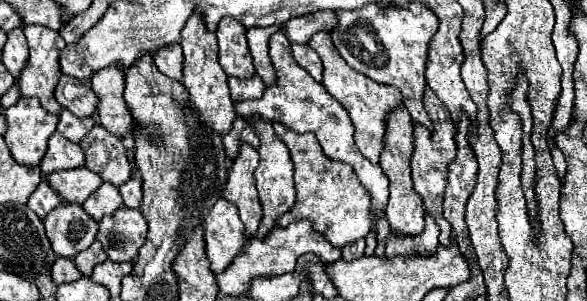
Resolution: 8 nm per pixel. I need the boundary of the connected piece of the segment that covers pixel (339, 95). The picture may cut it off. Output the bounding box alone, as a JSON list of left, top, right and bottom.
[308,31,402,163]

